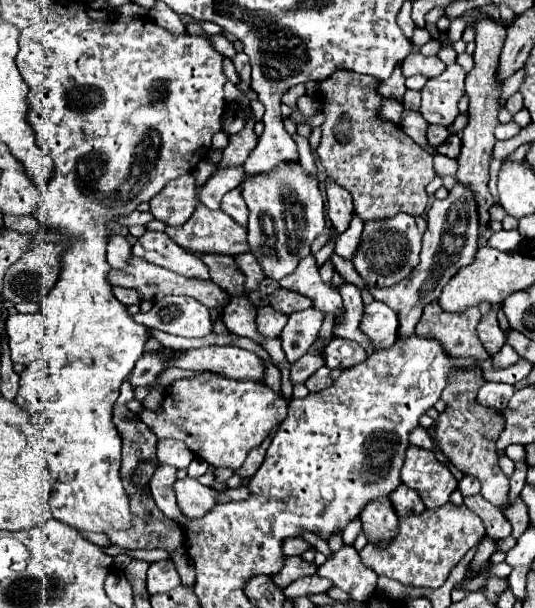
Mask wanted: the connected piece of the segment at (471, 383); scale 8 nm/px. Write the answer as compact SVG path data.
M474 369L470 373L458 373L458 377L450 379L450 385L446 387L446 393L442 395L442 401L446 401L448 409L440 413L440 419L434 427L440 447L444 455L452 461L456 469L460 469L464 475L474 475L482 483L480 495L496 505L498 509L508 505L508 477L502 473L498 465L498 453L496 453L496 439L500 437L504 429L504 417L496 409L486 409L484 405L478 405L476 393L482 387L484 379Z

